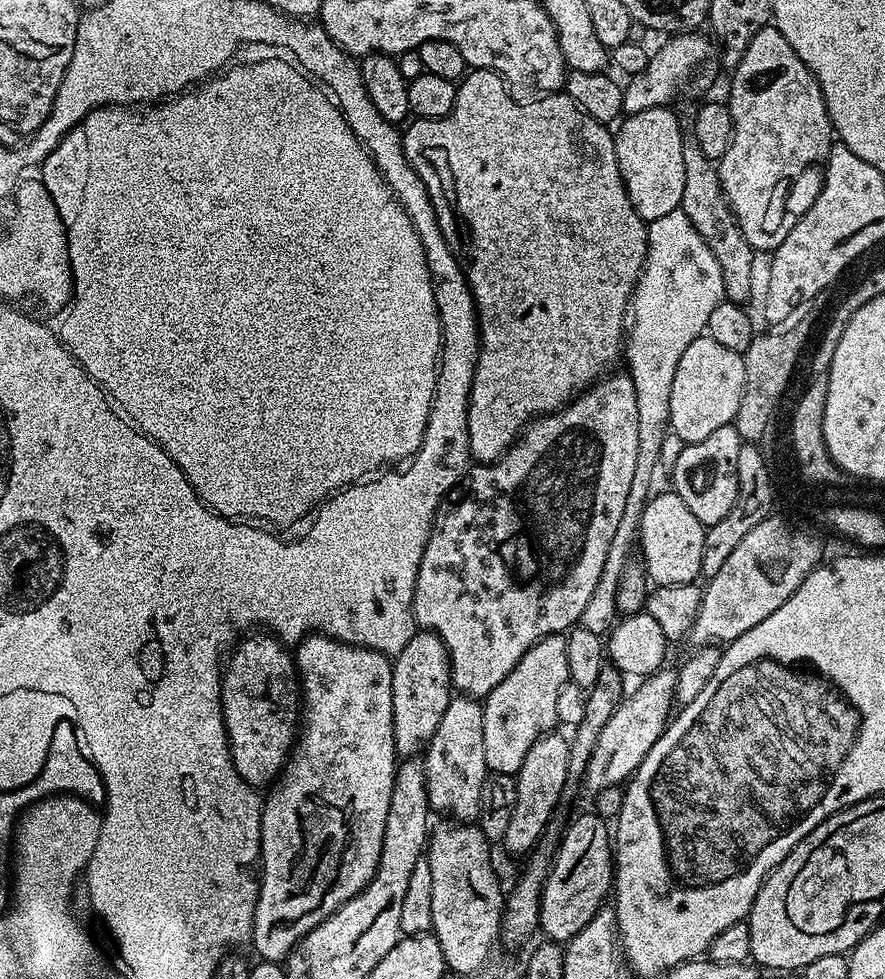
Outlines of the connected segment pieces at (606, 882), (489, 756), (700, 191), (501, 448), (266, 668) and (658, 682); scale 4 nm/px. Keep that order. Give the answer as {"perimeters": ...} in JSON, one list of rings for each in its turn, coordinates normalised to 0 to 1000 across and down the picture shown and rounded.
{"perimeters":[[[[672,828],[660,829],[642,847],[637,854],[632,855],[631,865],[626,871],[619,896],[615,902],[615,911],[610,914],[610,946],[609,951],[616,952],[618,959],[624,962],[641,962],[671,938],[671,934],[684,926],[686,917],[694,907],[694,854],[689,849],[688,839],[673,832]]],[[[615,650],[602,662],[594,664],[585,680],[581,680],[581,684],[576,684],[576,688],[572,688],[572,693],[567,693],[567,697],[563,697],[563,701],[558,701],[558,705],[554,705],[554,709],[546,712],[545,758],[549,761],[549,782],[553,789],[581,791],[586,787],[594,770],[599,770],[599,762],[603,762],[606,755],[627,745],[624,743],[627,742],[628,730],[633,727],[633,706],[636,705],[637,699],[642,698],[638,651]]],[[[785,141],[774,142],[771,165],[775,165],[775,190],[771,190],[768,212],[777,220],[780,227],[784,227],[784,235],[793,239],[807,264],[811,264],[811,272],[816,272],[819,303],[832,311],[841,311],[847,304],[847,276],[851,275],[853,256],[847,247],[843,247],[832,220],[818,201],[810,169],[793,157]]],[[[548,69],[530,73],[528,77],[519,83],[515,91],[515,99],[513,100],[513,108],[508,112],[508,116],[504,116],[499,121],[486,121],[485,123],[467,122],[464,124],[467,127],[463,128],[461,132],[458,130],[454,135],[459,161],[463,165],[463,170],[468,170],[472,182],[477,184],[481,190],[481,194],[486,198],[486,206],[490,210],[490,219],[495,223],[495,231],[499,235],[499,239],[504,243],[508,255],[515,260],[515,266],[520,269],[524,283],[529,285],[529,291],[531,292],[533,303],[538,309],[538,325],[542,333],[542,361],[538,367],[538,377],[536,378],[533,397],[531,398],[531,407],[529,408],[529,460],[532,469],[538,472],[564,470],[565,467],[582,454],[584,445],[597,436],[600,430],[611,425],[617,425],[621,421],[632,421],[643,409],[654,404],[661,396],[672,392],[675,388],[679,387],[679,385],[690,377],[687,375],[689,375],[696,367],[698,369],[702,367],[703,348],[707,343],[707,324],[712,319],[714,298],[719,295],[719,289],[723,287],[723,280],[728,276],[730,259],[732,258],[732,229],[721,219],[721,215],[716,215],[716,210],[707,198],[707,190],[703,186],[703,178],[698,174],[696,140],[689,134],[688,128],[677,127],[675,123],[667,121],[667,116],[659,114],[659,112],[636,93],[625,94],[623,98],[611,98],[592,104],[597,106],[586,106],[585,103],[579,102],[577,97],[580,98],[580,95],[575,93],[569,85],[569,81],[566,80],[562,74],[555,74]]],[[[294,648],[298,650],[280,650],[277,649],[275,653],[261,663],[260,669],[256,671],[255,677],[251,682],[251,689],[249,693],[249,724],[253,730],[253,745],[258,751],[258,761],[260,762],[260,770],[264,782],[269,787],[269,791],[276,796],[276,800],[284,801],[286,805],[294,807],[299,803],[306,802],[308,798],[315,794],[316,790],[321,787],[321,781],[324,780],[327,771],[332,763],[332,757],[337,752],[337,736],[341,731],[341,704],[337,694],[337,683],[331,670],[324,661],[313,651],[306,648]]],[[[747,684],[737,691],[727,692],[720,698],[723,700],[702,714],[689,737],[680,742],[680,750],[676,750],[671,758],[667,778],[658,794],[658,801],[666,805],[666,810],[672,811],[682,805],[701,803],[713,797],[725,774],[730,774],[734,762],[744,758],[744,754],[755,743],[764,719],[764,686],[755,685]]]]}

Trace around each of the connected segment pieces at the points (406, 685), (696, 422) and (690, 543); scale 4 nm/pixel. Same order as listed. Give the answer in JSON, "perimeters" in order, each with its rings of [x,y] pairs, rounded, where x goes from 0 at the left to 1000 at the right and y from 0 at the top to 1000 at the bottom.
{"perimeters":[[[[472,644],[443,674],[445,762],[449,773],[469,773],[482,761],[490,746],[495,746],[495,737],[499,737],[499,729],[504,729],[504,721],[512,710],[511,681],[499,652],[492,646]]],[[[799,341],[784,345],[762,378],[762,394],[757,394],[757,441],[773,454],[793,451],[807,439],[828,432],[838,411],[838,398],[843,390],[843,374],[840,363],[812,349],[807,349]]],[[[742,502],[729,514],[724,525],[721,560],[728,563],[728,583],[738,598],[781,597],[791,588],[798,539],[789,533],[789,529],[784,529],[784,525],[780,525],[775,513],[771,513],[764,502],[754,502]]]]}

